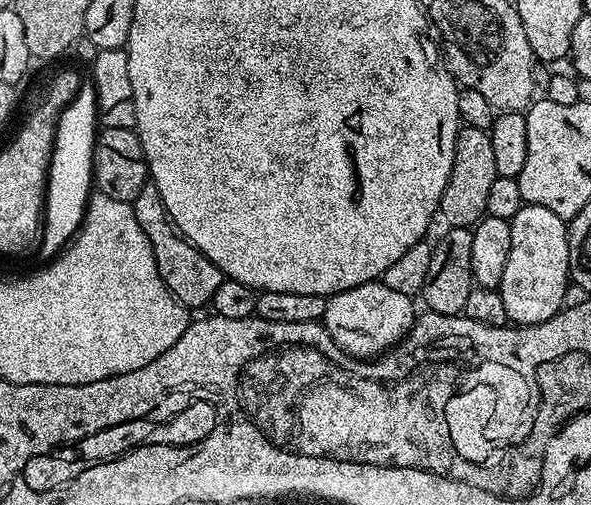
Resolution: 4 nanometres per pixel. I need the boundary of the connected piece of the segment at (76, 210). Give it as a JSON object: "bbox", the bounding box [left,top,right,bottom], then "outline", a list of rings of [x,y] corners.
{"bbox":[37,80,99,261],"outline":[[[82,80],[75,99],[61,112],[52,159],[49,160],[41,238],[37,245],[45,261],[55,257],[73,239],[85,215],[85,205],[93,187],[93,149],[99,123],[96,112],[92,80]]]}

